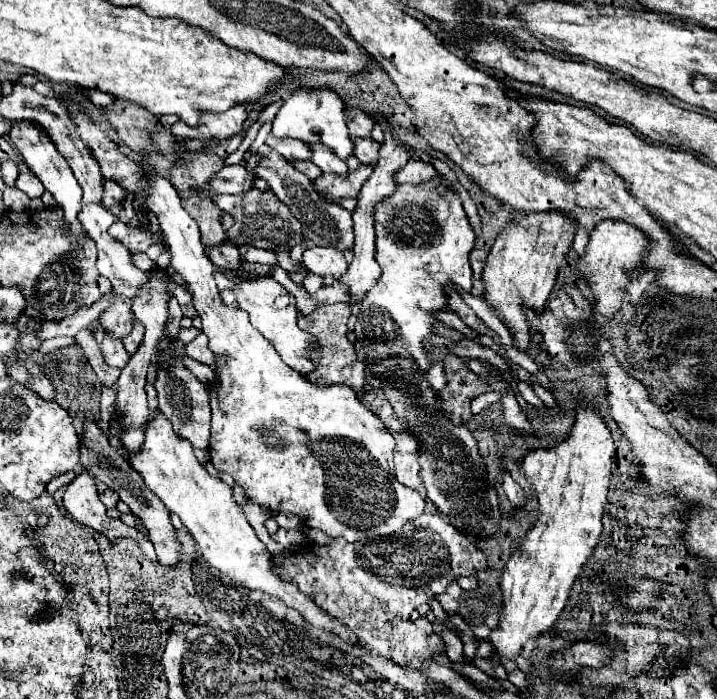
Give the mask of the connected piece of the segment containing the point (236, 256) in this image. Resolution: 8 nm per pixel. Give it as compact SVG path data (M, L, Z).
M227 241L221 247L215 247L209 253L209 259L213 261L213 265L221 271L239 271L243 265L243 255L235 245L227 247Z

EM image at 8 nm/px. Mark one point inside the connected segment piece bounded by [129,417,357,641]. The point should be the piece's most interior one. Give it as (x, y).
(206, 507)

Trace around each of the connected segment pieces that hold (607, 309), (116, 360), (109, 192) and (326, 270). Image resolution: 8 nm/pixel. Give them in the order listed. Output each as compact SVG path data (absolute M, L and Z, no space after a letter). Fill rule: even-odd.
M603 221L595 227L595 231L589 237L587 253L583 261L577 265L577 269L587 281L589 291L595 299L593 313L597 321L611 317L623 303L623 291L625 285L629 283L629 275L643 265L645 249L647 249L647 237L639 229L623 221Z
M97 331L95 333L95 341L99 343L101 355L107 361L107 365L117 367L117 369L123 369L123 365L127 365L127 361L129 361L131 355L123 349L121 339L113 339L113 337L107 337L107 333Z
M105 181L105 193L103 193L103 205L113 207L113 211L121 209L125 201L125 191L115 181Z
M323 247L307 249L303 253L303 265L315 275L321 275L321 277L333 275L335 279L339 279L347 271L347 261L343 253L337 249L329 249L329 247L327 249Z

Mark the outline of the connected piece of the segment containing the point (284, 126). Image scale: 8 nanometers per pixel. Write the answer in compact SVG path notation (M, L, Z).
M297 89L293 91L293 97L285 101L285 105L279 109L279 113L273 119L273 137L277 139L299 139L307 145L323 143L329 149L335 151L335 155L341 161L347 161L353 155L353 139L349 135L347 123L345 123L345 107L339 95L327 89L309 91L309 89Z

